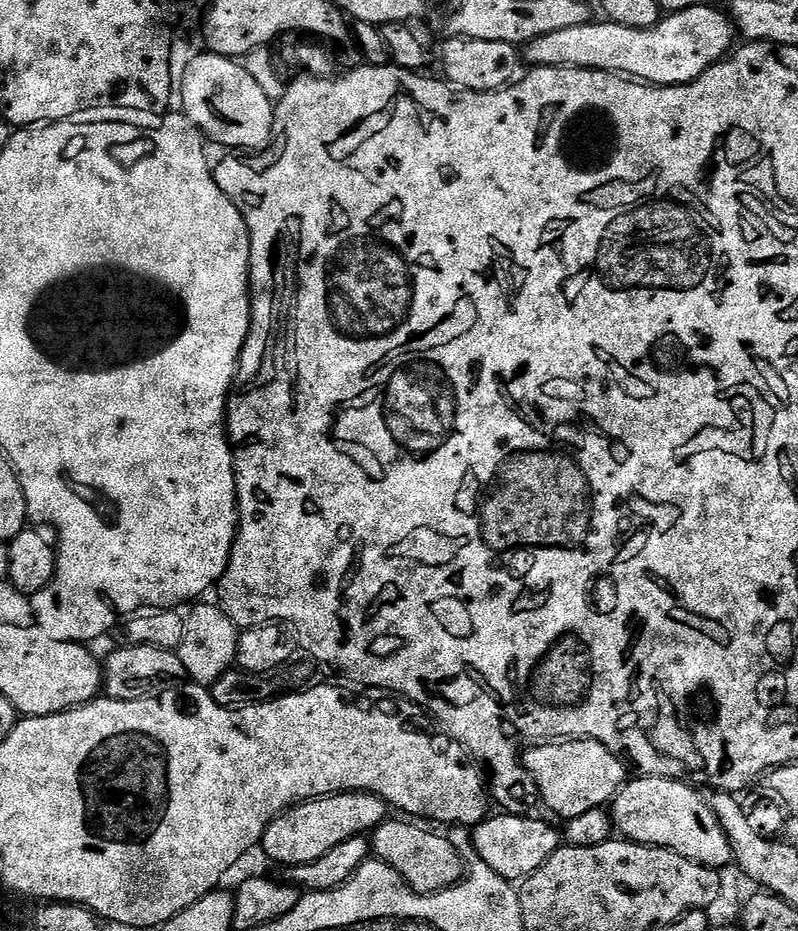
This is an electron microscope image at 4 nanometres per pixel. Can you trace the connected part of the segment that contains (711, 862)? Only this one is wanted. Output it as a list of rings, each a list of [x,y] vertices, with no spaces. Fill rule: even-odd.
[[[641,775],[629,779],[610,802],[615,831],[634,844],[670,848],[690,862],[724,870],[727,864],[733,863],[732,847],[726,838],[726,830],[722,830],[722,822],[718,822],[711,803],[705,797],[703,800],[695,790],[691,783],[683,779],[669,780],[667,776]]]

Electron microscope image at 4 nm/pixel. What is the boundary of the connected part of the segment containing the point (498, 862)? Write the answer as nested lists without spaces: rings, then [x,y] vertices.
[[[495,814],[489,815],[481,824],[475,825],[471,829],[472,832],[472,848],[476,851],[474,854],[476,860],[481,860],[486,862],[486,866],[490,866],[490,870],[494,870],[494,874],[498,874],[504,880],[509,882],[523,882],[527,880],[530,874],[534,874],[534,870],[538,870],[544,865],[547,860],[552,857],[555,852],[562,847],[562,832],[559,827],[555,828],[552,824],[547,824],[544,820],[535,820],[535,815],[532,814],[499,814],[500,816],[495,816]]]

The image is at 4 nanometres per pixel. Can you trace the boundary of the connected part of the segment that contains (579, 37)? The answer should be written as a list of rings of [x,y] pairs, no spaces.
[[[687,8],[681,12],[665,15],[654,28],[631,28],[625,24],[589,22],[574,26],[571,30],[554,30],[542,38],[532,40],[526,45],[526,60],[529,65],[546,68],[592,68],[596,72],[614,72],[628,78],[635,78],[645,84],[667,86],[670,84],[688,84],[696,80],[708,68],[713,68],[733,51],[732,36],[734,25],[727,15],[716,8]]]

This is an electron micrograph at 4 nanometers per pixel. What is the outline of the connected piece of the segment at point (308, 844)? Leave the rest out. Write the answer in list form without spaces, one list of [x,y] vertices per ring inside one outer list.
[[[339,792],[336,796],[306,800],[268,824],[264,831],[262,849],[270,859],[277,860],[280,866],[309,864],[322,858],[322,854],[334,850],[338,842],[346,842],[346,838],[375,832],[377,826],[384,823],[389,812],[389,805],[384,803],[383,798],[369,792]]]

